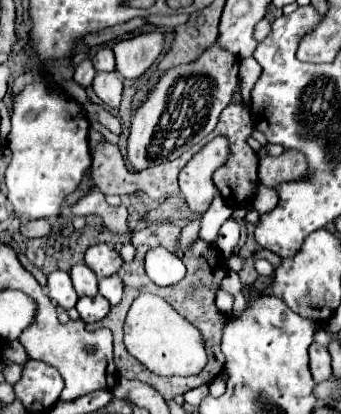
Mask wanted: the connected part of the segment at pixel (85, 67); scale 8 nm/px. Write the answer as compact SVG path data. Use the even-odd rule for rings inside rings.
M90 59L82 61L80 65L76 65L76 73L74 73L74 81L80 85L80 87L92 87L92 81L94 81L94 65Z

